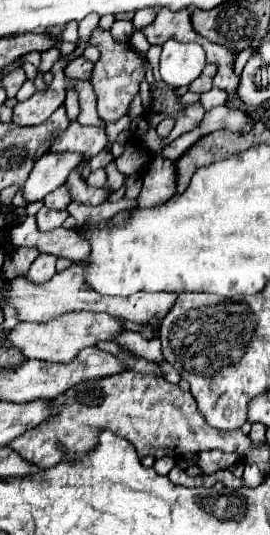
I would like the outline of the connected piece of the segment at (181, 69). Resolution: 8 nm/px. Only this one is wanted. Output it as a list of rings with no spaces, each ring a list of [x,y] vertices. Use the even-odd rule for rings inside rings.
[[[168,40],[162,44],[160,56],[160,76],[166,84],[178,88],[188,86],[206,66],[204,48],[200,44],[184,44],[178,40]]]

